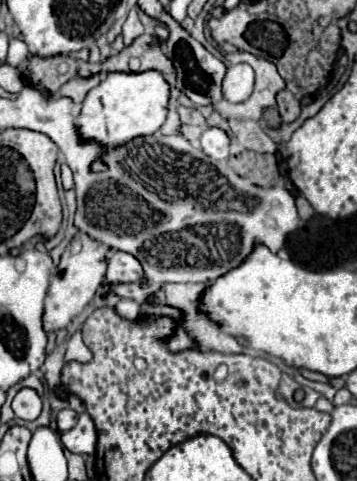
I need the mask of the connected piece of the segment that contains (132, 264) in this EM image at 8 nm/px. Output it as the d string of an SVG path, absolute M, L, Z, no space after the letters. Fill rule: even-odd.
M114 251L112 257L108 259L108 269L102 285L130 283L130 281L139 281L143 276L143 268L134 255L124 251Z

